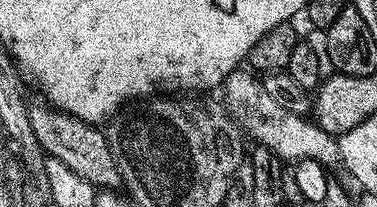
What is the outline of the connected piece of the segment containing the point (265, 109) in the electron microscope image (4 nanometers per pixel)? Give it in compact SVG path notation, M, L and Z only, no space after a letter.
M245 69L232 71L224 81L224 91L224 102L241 129L248 136L250 134L258 146L271 149L282 162L309 159L319 161L326 169L332 169L333 166L336 168L340 164L341 150L336 136L327 134L314 120L283 109L270 98L262 82L252 72Z

